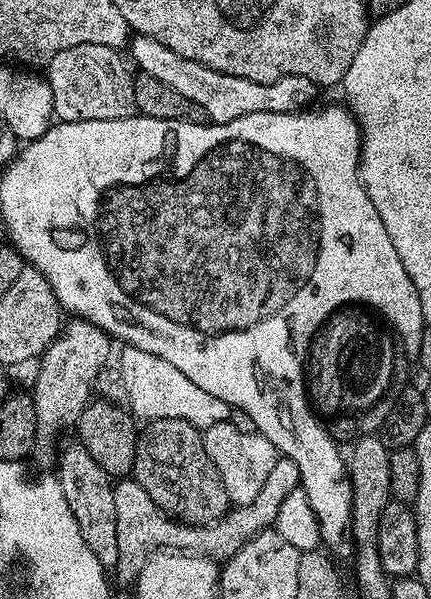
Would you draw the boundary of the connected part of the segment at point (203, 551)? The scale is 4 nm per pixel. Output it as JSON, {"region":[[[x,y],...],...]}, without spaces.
{"region":[[[279,456],[276,467],[268,474],[264,487],[260,487],[260,495],[252,499],[252,503],[231,508],[219,521],[211,525],[186,525],[169,517],[152,499],[148,491],[140,487],[133,479],[122,479],[113,486],[115,497],[115,525],[119,559],[116,566],[118,577],[122,581],[137,582],[138,573],[151,553],[159,551],[181,551],[210,558],[215,563],[225,563],[244,543],[248,543],[258,533],[271,528],[277,519],[280,505],[289,492],[300,485],[296,463],[292,459]]]}

